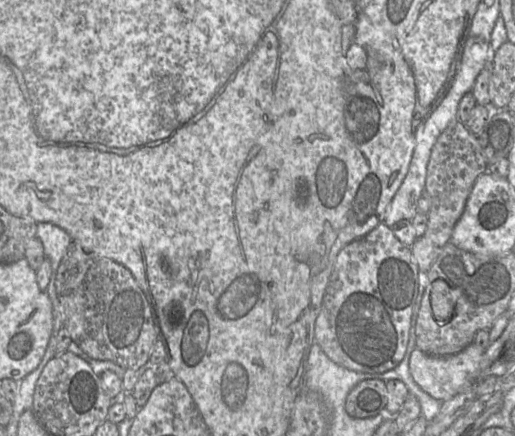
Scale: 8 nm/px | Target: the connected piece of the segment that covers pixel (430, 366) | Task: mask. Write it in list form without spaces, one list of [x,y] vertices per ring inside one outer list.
[[[473,342],[457,354],[430,356],[415,348],[409,360],[409,371],[416,384],[432,398],[445,401],[480,380],[480,361],[485,349]]]

